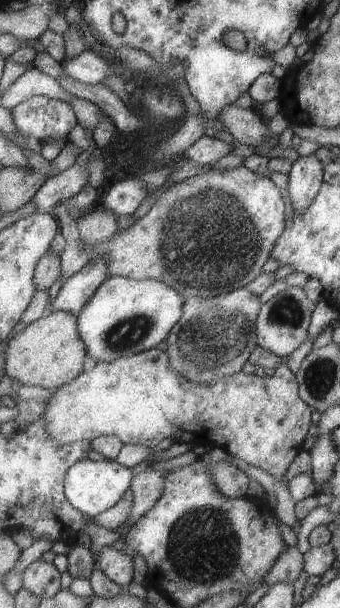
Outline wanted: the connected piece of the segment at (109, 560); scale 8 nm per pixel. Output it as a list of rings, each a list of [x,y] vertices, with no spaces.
[[[103,546],[97,551],[96,567],[114,584],[125,587],[131,581],[133,560],[112,546]]]

